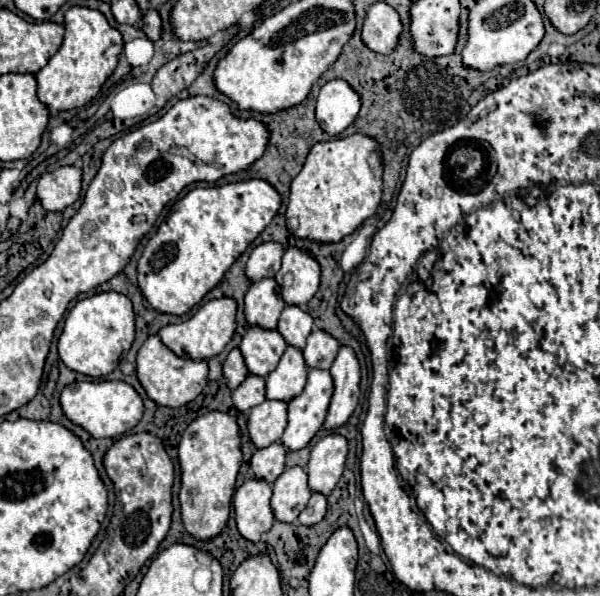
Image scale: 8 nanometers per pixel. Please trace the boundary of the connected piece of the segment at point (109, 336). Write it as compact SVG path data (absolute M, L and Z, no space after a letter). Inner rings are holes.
M97 292L79 300L67 314L59 338L59 358L79 374L101 378L111 374L122 356L129 352L135 339L135 314L131 300L119 292Z

